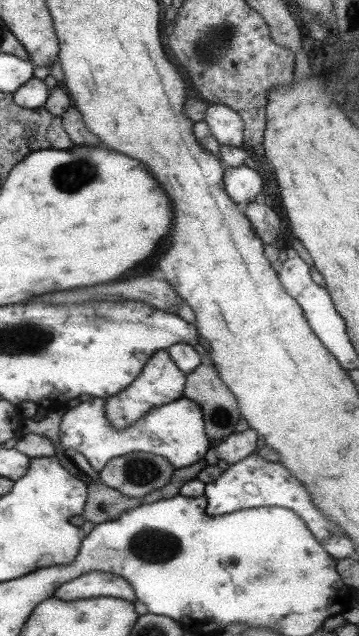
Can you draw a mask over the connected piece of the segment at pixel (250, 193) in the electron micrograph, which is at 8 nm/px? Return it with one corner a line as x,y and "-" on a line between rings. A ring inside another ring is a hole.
246,165
236,168
225,166
223,187
230,200
236,204
252,202
262,192
262,177

